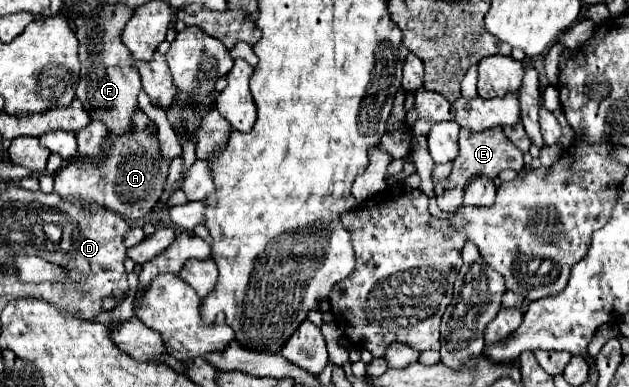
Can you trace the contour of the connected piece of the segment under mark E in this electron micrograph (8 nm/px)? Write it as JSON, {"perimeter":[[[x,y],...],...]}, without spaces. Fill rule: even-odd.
{"perimeter":[[[491,127],[485,129],[485,133],[469,133],[469,129],[461,129],[459,137],[459,155],[452,162],[453,167],[448,176],[447,187],[443,195],[439,197],[439,209],[441,211],[455,211],[463,205],[463,193],[471,179],[475,177],[487,177],[495,179],[503,169],[523,169],[523,153],[505,137],[503,127]]]}

